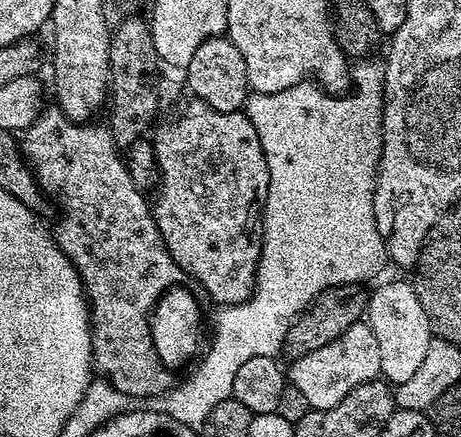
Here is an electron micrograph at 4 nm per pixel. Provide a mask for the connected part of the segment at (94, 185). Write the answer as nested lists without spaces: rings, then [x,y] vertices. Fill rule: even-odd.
[[[57,105],[47,106],[38,116],[38,119],[24,131],[21,136],[23,139],[20,139],[20,150],[23,159],[26,160],[30,170],[34,172],[39,187],[47,196],[55,195],[58,198],[59,205],[62,206],[62,220],[58,223],[58,231],[56,227],[56,238],[58,247],[72,261],[72,265],[78,270],[78,275],[82,278],[82,285],[86,289],[86,297],[90,308],[90,340],[92,341],[92,353],[94,354],[93,370],[106,382],[111,383],[120,393],[129,395],[131,400],[147,399],[147,401],[150,401],[157,396],[165,395],[172,386],[171,372],[158,359],[156,345],[152,345],[150,313],[154,310],[154,306],[156,306],[163,293],[183,282],[184,273],[180,269],[180,265],[176,265],[176,261],[168,253],[168,249],[160,237],[160,229],[154,220],[151,204],[148,202],[147,196],[139,191],[138,186],[132,181],[130,171],[126,168],[127,160],[124,158],[123,152],[114,144],[109,126],[102,124],[101,127],[100,124],[94,122],[77,123],[68,118]]]

